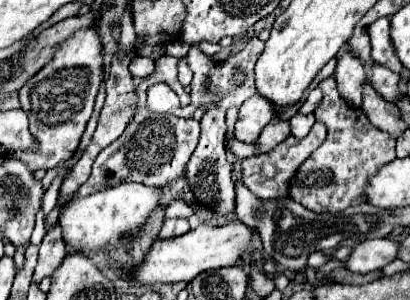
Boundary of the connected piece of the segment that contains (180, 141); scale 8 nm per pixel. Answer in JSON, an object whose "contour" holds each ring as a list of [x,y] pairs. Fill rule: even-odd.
{"contour":[[[163,55],[161,59],[155,61],[155,73],[137,85],[137,97],[139,97],[137,105],[139,107],[137,107],[133,121],[127,125],[125,133],[117,141],[107,145],[97,155],[89,179],[79,187],[79,191],[73,197],[85,197],[85,195],[99,191],[101,187],[113,187],[113,185],[123,183],[123,181],[135,181],[141,185],[163,187],[183,173],[183,167],[189,161],[189,157],[195,151],[197,141],[199,141],[199,121],[195,121],[191,117],[179,119],[175,115],[153,113],[147,109],[147,89],[157,85],[157,83],[167,83],[177,93],[177,97],[181,99],[181,107],[191,103],[189,95],[185,93],[183,85],[177,79],[177,63],[179,63],[179,59],[169,57],[169,55]]]}

